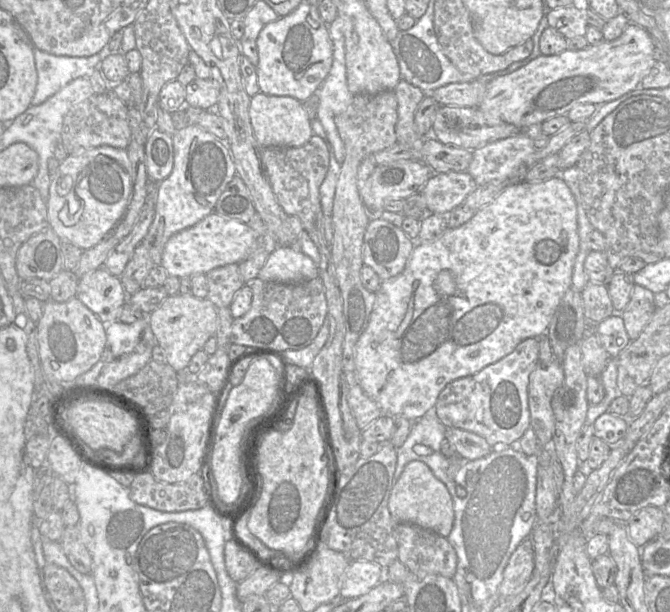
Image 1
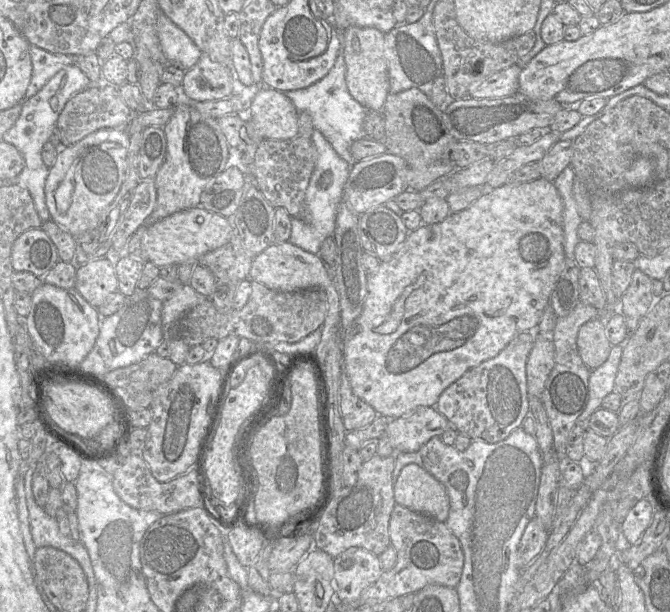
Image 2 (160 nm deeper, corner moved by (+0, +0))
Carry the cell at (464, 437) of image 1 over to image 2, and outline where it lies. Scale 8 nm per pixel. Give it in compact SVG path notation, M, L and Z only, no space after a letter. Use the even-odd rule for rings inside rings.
M419 407L399 418L388 420L384 433L396 452L416 452L449 427L453 426L436 407Z

